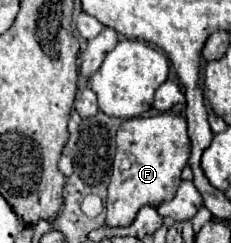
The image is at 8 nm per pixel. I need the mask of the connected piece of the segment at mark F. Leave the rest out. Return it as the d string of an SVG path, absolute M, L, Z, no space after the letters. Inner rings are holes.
M162 112L148 118L124 120L116 134L116 156L112 162L112 178L106 200L106 226L130 226L142 206L158 208L164 200L172 200L180 186L180 172L190 158L190 138L186 134L186 118Z

